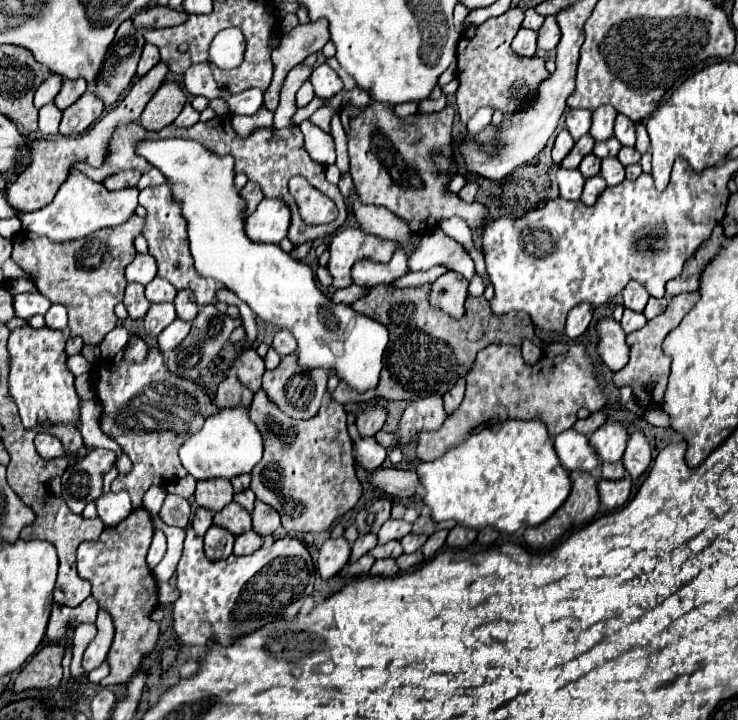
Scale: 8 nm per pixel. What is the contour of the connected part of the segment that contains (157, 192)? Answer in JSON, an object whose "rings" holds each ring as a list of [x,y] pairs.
{"rings":[[[149,186],[141,190],[139,194],[139,204],[147,208],[147,224],[143,230],[143,236],[149,242],[149,254],[155,256],[157,266],[159,266],[159,276],[169,280],[177,290],[191,290],[195,294],[195,300],[199,306],[211,304],[215,300],[215,290],[217,282],[213,278],[203,278],[197,274],[193,266],[193,258],[189,252],[189,236],[187,236],[187,222],[185,216],[181,214],[181,206],[169,198],[169,186]]]}

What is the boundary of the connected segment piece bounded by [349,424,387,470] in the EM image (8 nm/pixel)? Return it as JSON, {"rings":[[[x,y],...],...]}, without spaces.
{"rings":[[[355,424],[349,426],[349,434],[355,442],[355,460],[369,470],[379,468],[387,458],[387,448],[381,448],[379,442],[375,442],[375,438],[359,438]]]}

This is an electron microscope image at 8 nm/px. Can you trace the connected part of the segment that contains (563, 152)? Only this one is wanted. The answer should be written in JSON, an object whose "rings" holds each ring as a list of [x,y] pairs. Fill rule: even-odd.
{"rings":[[[561,130],[555,138],[555,144],[553,144],[553,162],[559,164],[571,152],[573,144],[575,144],[575,140],[571,138],[571,134],[567,130]]]}

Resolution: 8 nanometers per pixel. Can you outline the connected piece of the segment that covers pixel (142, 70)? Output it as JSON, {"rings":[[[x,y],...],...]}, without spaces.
{"rings":[[[147,44],[147,46],[143,48],[143,54],[141,54],[141,60],[139,60],[137,76],[141,78],[143,74],[147,74],[147,72],[157,64],[157,62],[159,62],[159,50],[157,50],[157,46]]]}

